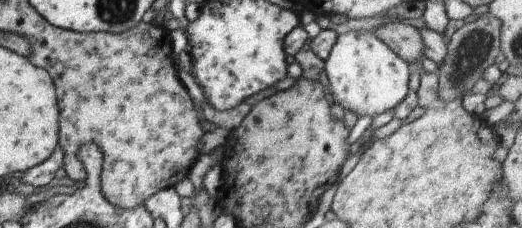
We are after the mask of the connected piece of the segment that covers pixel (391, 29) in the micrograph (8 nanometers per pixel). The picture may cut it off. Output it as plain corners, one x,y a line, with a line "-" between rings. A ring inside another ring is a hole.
396,20
380,23
372,34
386,45
401,61
421,61
420,53
423,47
416,28

